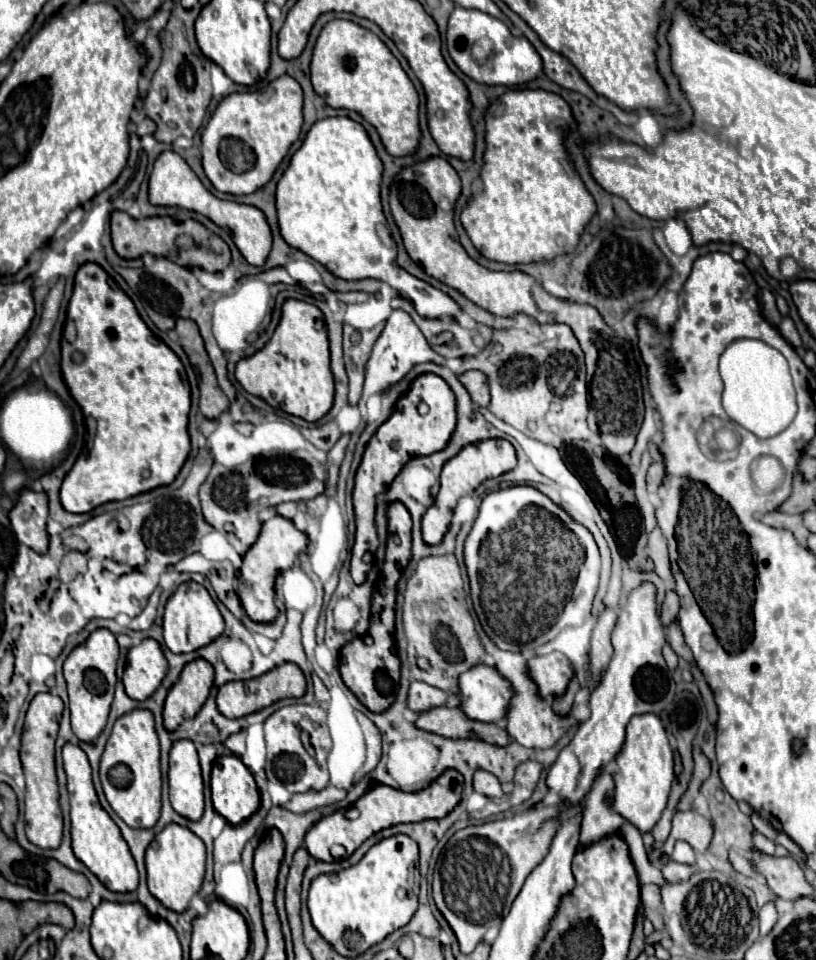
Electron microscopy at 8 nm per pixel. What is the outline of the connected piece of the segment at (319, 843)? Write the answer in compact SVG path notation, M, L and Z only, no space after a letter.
M444 770L436 780L432 780L430 786L418 792L402 792L402 790L396 790L384 784L376 784L354 802L354 806L360 810L360 816L356 820L348 820L342 810L336 810L330 816L324 816L322 820L318 820L306 832L304 846L308 848L312 858L328 862L328 850L334 844L342 844L348 850L348 854L352 854L374 832L380 832L394 824L420 822L428 818L444 818L460 802L460 794L462 794L462 776L456 770Z

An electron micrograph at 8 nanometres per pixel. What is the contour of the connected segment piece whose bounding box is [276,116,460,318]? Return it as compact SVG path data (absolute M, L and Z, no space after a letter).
M334 116L334 118L324 118L314 122L312 128L306 132L302 146L292 154L290 164L276 186L276 210L278 210L278 224L280 224L282 238L292 248L298 248L310 258L314 258L316 262L320 262L326 270L330 270L338 278L384 280L394 290L400 290L414 304L420 316L454 318L460 312L460 308L456 308L456 302L444 292L436 290L425 281L414 278L404 268L400 268L396 264L396 248L388 248L378 238L376 224L386 220L380 204L380 178L382 178L382 162L362 124L346 116Z

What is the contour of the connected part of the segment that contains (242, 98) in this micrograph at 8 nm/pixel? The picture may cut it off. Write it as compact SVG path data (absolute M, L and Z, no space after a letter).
M284 74L276 80L268 82L262 90L254 92L234 92L220 100L214 114L210 116L204 132L202 132L202 166L204 174L212 182L212 186L226 194L252 194L258 188L262 188L286 156L290 144L298 140L302 128L302 88L300 84Z

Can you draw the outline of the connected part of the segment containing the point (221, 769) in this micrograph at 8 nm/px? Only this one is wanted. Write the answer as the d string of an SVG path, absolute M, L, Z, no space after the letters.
M234 754L214 762L210 788L216 812L230 824L244 822L260 806L260 792L254 776Z

